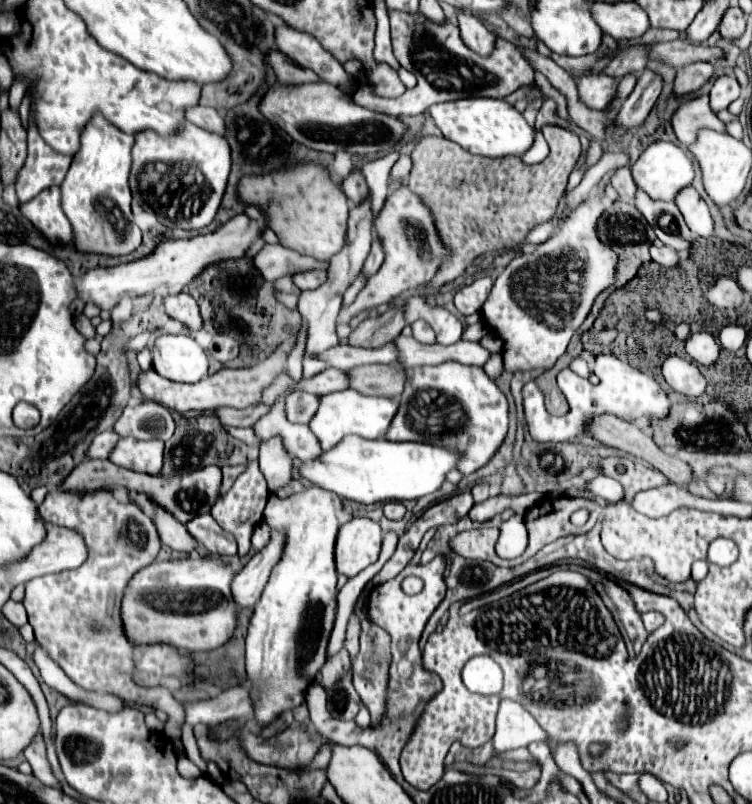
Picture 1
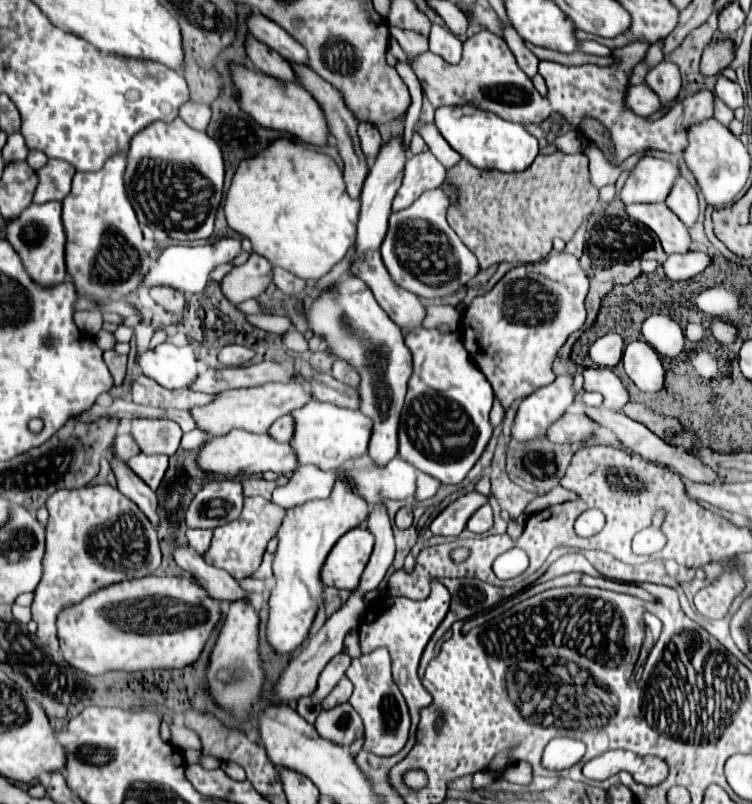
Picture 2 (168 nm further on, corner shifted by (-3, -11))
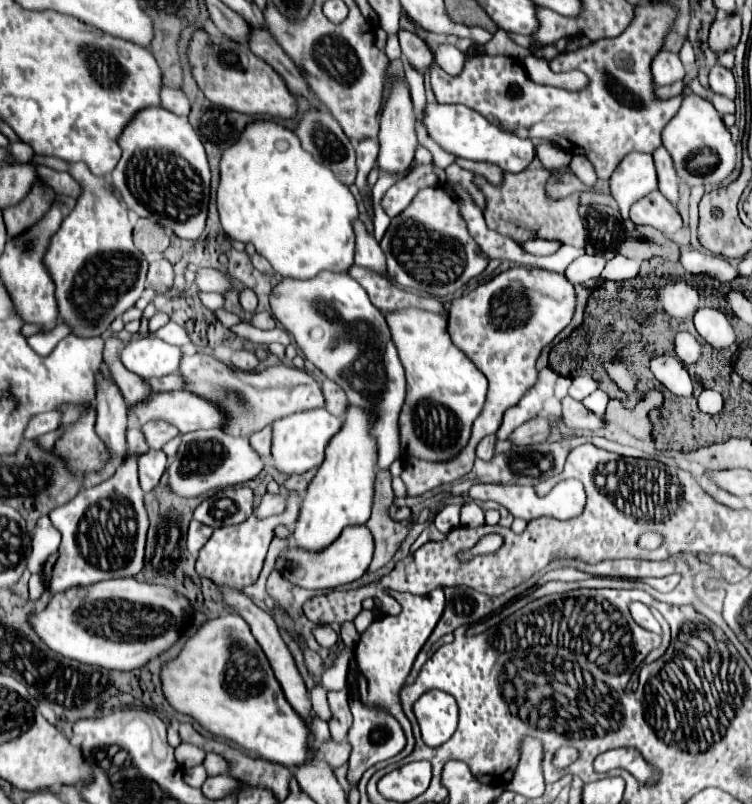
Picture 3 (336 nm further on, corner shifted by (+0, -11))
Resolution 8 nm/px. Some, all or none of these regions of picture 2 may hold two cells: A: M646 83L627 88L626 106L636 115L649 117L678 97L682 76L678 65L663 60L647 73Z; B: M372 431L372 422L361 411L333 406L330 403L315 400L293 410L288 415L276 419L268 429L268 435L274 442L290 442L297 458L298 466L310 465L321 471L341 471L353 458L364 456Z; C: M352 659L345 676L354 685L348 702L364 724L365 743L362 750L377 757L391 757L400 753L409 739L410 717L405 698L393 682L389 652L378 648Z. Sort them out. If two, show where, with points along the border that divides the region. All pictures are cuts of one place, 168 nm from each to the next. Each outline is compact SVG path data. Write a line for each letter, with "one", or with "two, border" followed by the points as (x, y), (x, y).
A: two, border (646, 83), (659, 97), (662, 107)
B: two, border (290, 414), (289, 416), (293, 421), (290, 441)
C: one

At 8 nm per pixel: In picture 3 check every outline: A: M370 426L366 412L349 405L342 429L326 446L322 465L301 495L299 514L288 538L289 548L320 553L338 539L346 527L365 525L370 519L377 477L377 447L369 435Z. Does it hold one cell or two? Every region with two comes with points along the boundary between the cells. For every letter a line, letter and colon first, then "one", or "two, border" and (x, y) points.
A: one

